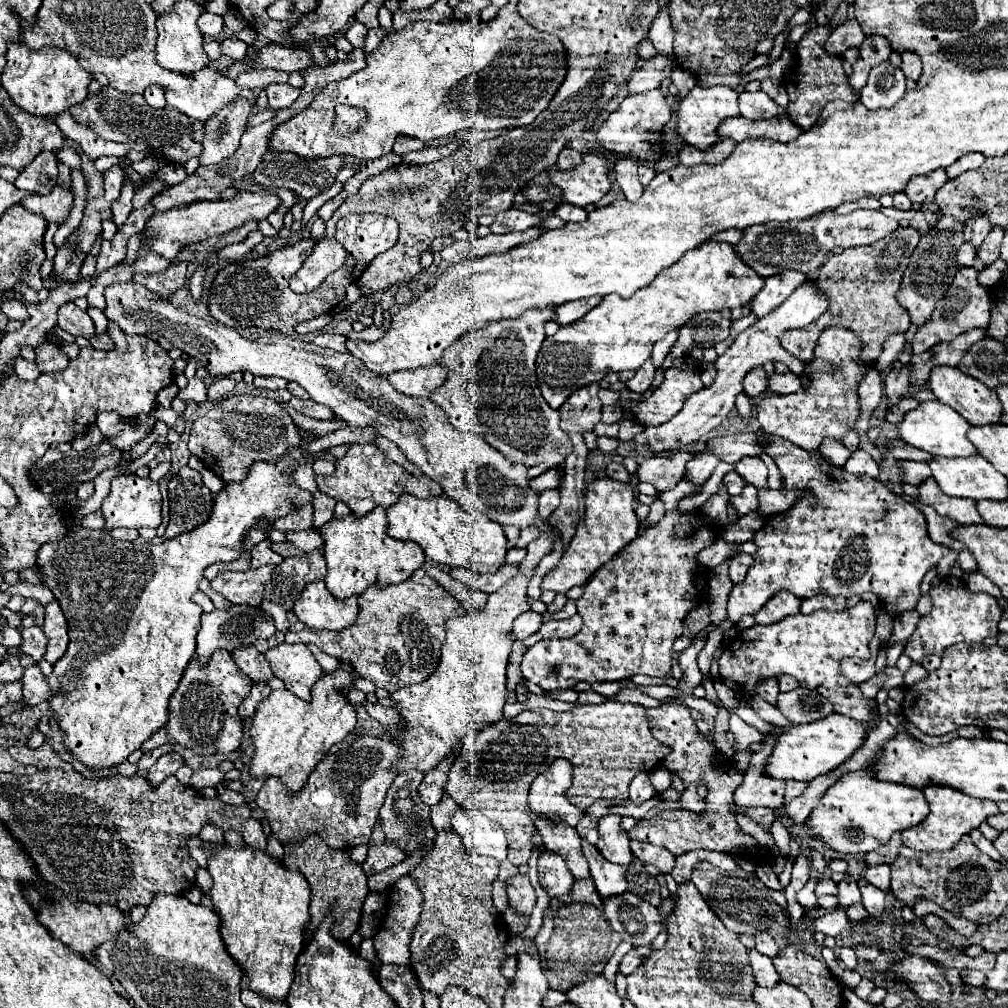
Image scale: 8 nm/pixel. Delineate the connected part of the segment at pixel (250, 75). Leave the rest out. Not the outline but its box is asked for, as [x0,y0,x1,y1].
[236,69,288,89]

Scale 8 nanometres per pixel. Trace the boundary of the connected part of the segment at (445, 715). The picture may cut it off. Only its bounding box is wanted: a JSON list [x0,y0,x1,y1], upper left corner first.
[390,529,560,773]

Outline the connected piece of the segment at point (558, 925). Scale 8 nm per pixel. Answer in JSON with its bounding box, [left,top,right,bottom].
[536,879,620,993]

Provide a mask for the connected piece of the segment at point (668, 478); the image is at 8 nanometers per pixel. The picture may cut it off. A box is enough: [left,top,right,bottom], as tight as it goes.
[636,451,694,491]

